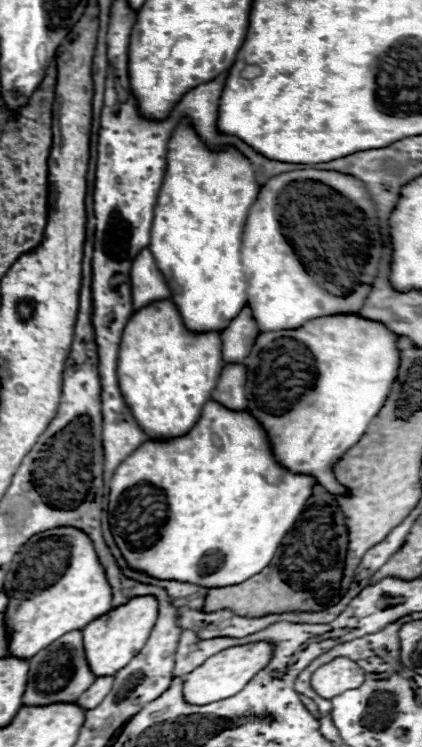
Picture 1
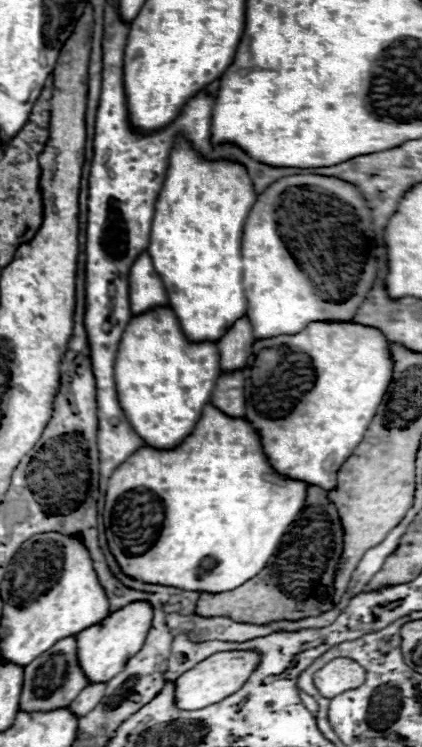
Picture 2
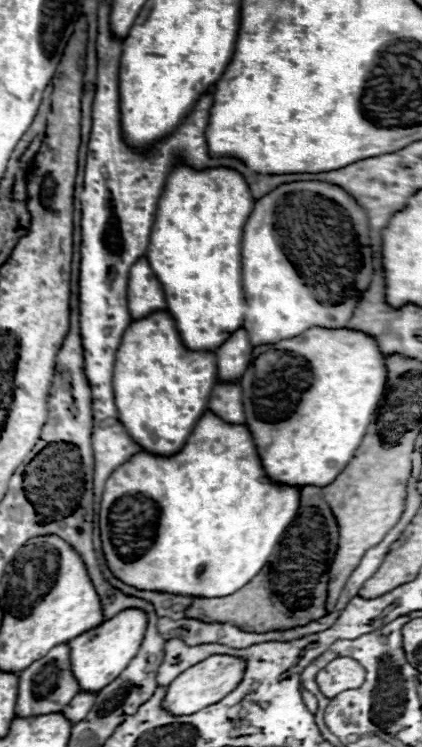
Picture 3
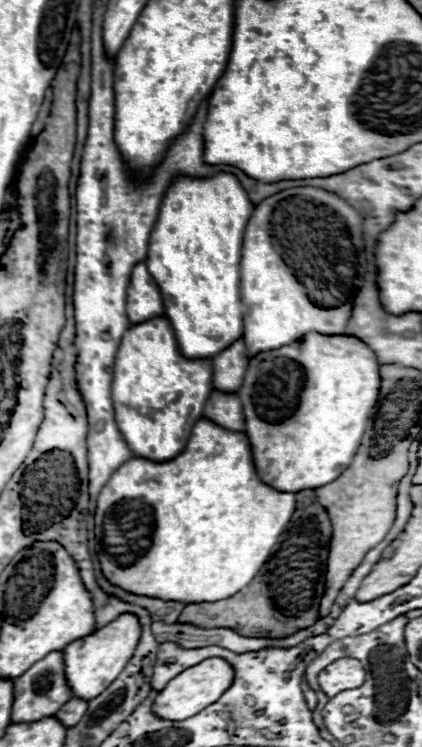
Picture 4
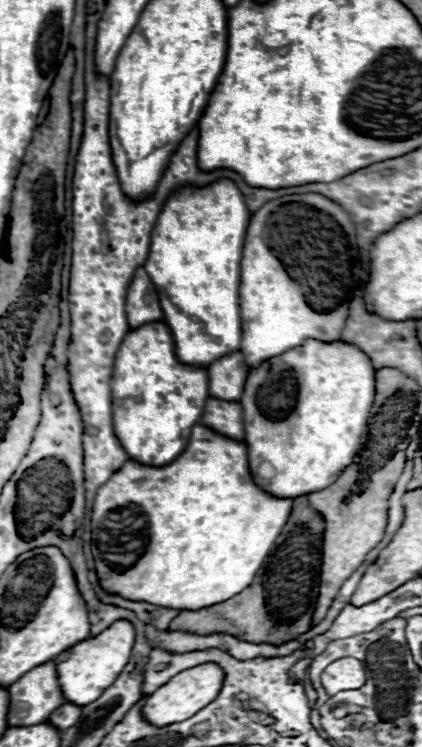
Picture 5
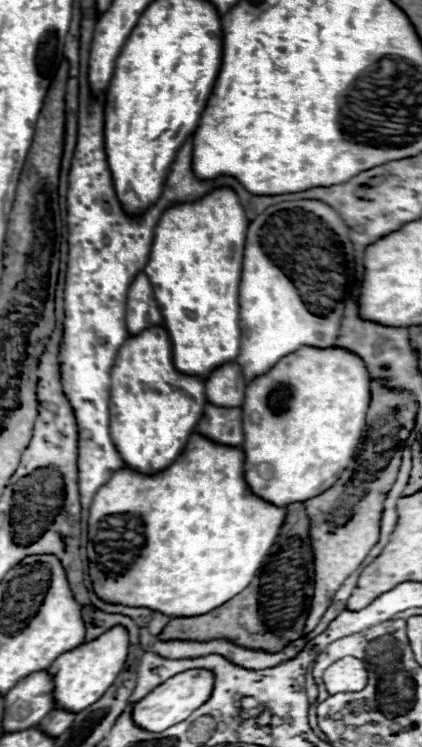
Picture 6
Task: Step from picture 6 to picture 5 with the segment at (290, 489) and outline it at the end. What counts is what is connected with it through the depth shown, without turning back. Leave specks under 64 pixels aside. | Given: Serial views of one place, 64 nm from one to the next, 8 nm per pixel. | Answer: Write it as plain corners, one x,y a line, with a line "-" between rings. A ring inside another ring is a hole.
304,340
302,346
252,368
246,376
240,404
244,410
248,462
256,484
272,496
296,498
336,482
340,472
352,464
352,458
360,446
374,396
376,370
372,360
358,346
342,340

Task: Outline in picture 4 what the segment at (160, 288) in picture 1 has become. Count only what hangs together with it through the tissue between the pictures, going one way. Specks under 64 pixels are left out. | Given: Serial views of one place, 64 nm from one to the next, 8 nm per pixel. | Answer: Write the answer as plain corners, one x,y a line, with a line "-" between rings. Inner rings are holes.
144,262
136,264
128,284
128,318
132,324
140,324
154,316
164,314
164,302
158,284
150,276

